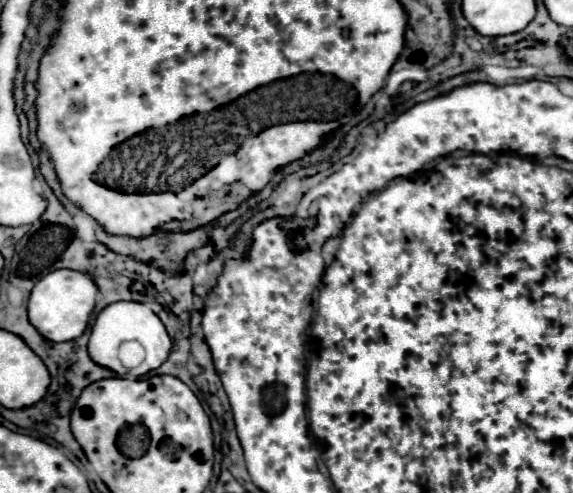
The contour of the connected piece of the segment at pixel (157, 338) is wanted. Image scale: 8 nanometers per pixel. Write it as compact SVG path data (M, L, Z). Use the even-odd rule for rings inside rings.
M136 301L112 303L104 311L100 311L98 317L96 317L96 323L92 327L92 335L90 335L90 343L88 343L90 357L98 365L112 369L120 377L140 377L140 375L144 375L144 373L148 373L152 369L158 369L168 359L170 349L172 349L172 341L170 341L170 337L166 333L164 323L158 319L158 315L150 307L146 307L144 303L136 303ZM130 339L136 339L146 349L146 359L136 369L126 369L118 359L118 347L124 341L130 341Z

